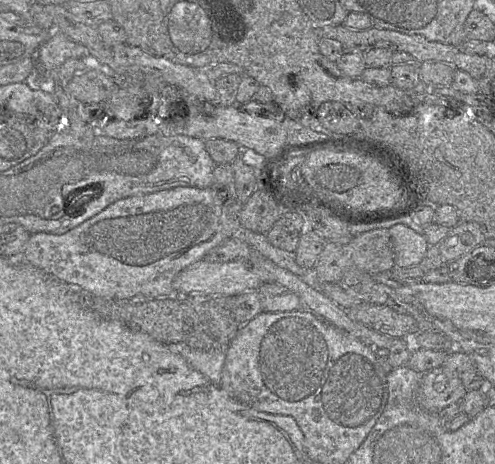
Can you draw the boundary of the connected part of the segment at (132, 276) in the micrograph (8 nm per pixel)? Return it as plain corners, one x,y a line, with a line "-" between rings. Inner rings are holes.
176,187
176,188
163,190
160,192
155,192
155,193
150,193
150,194
141,194
141,195
130,196
130,197
126,197
126,198
115,201
114,203
110,204
108,207
106,207
104,210
102,210
101,212
99,212
98,214
93,216
92,218
88,219
87,221
83,222
79,226
71,229
70,231
68,231
64,234
58,234
57,235
57,234
51,234
51,233
45,233
45,232
39,232
39,233
32,234
30,236
28,242
26,243
25,247
24,247
22,257
27,263
47,272
48,274
56,277
57,279
59,279
65,283
71,284
72,286
78,286
81,289
83,289
87,292
90,292
90,293
92,293
96,296
99,296
99,297
111,298
113,300
129,300
132,297
137,296
137,295
143,295
149,299
164,298
164,297
174,295
174,289
173,289
172,284
173,284
175,277
182,270
184,270
189,265
202,260
210,250
212,250
214,247
221,244
223,241
232,238
237,233
237,231
239,230
238,208
240,206
242,206
242,205
237,203
237,191
236,191
236,201
229,201
228,203
225,203
224,200
222,200
220,198
218,192
212,188
199,189
199,188
191,188
191,187

